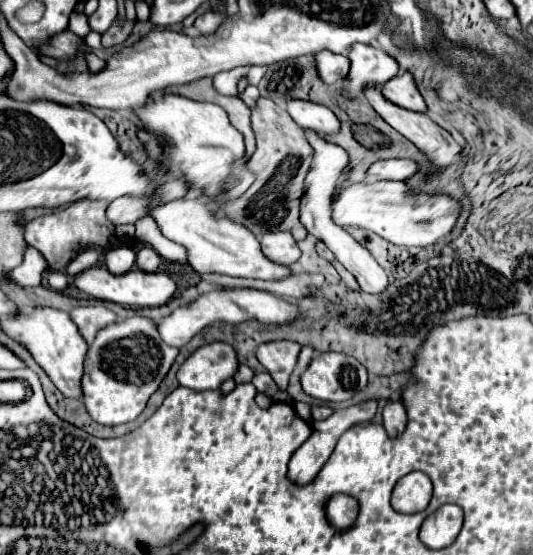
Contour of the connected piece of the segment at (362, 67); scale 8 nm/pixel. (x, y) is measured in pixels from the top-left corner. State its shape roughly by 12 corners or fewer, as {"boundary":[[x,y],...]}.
{"boundary":[[353,44],[341,86],[347,100],[399,72],[385,50]]}

